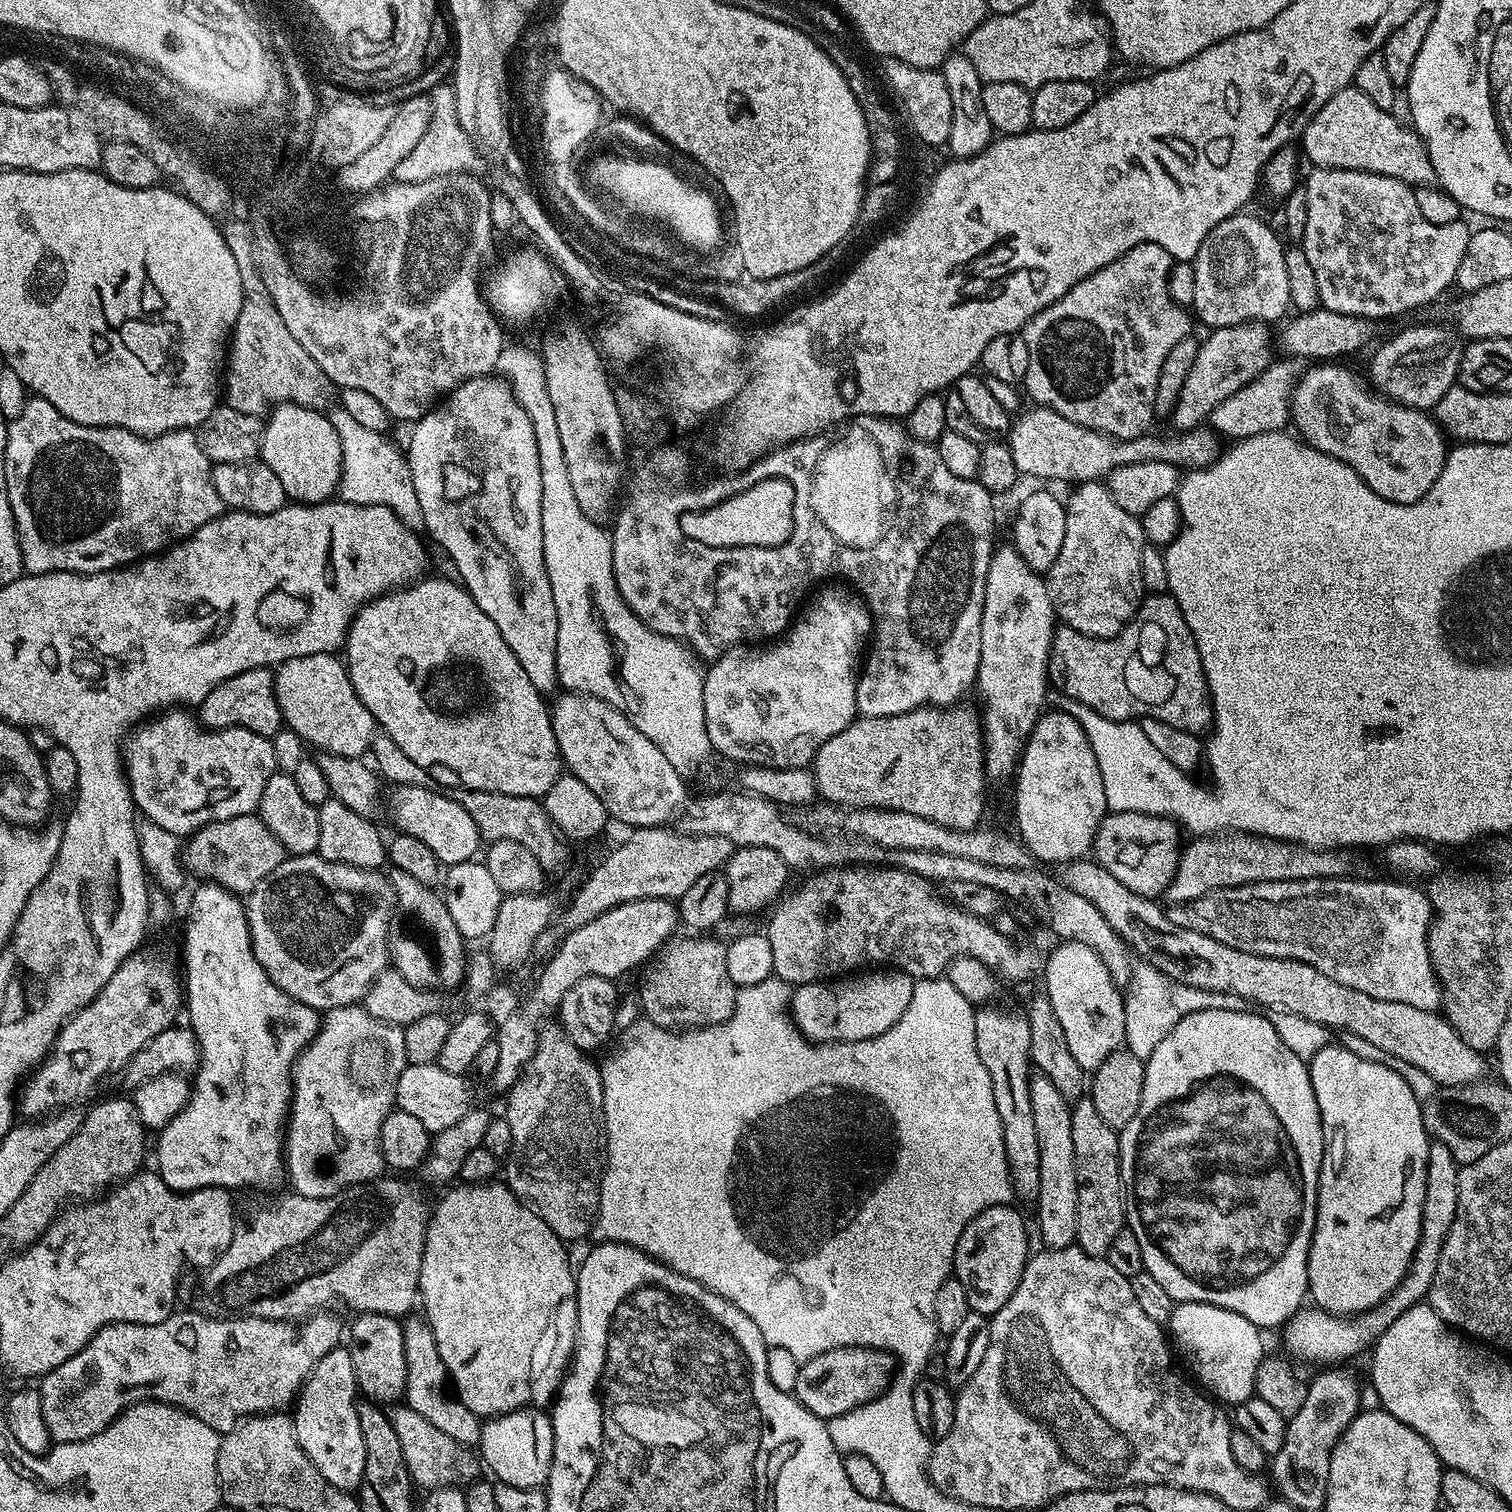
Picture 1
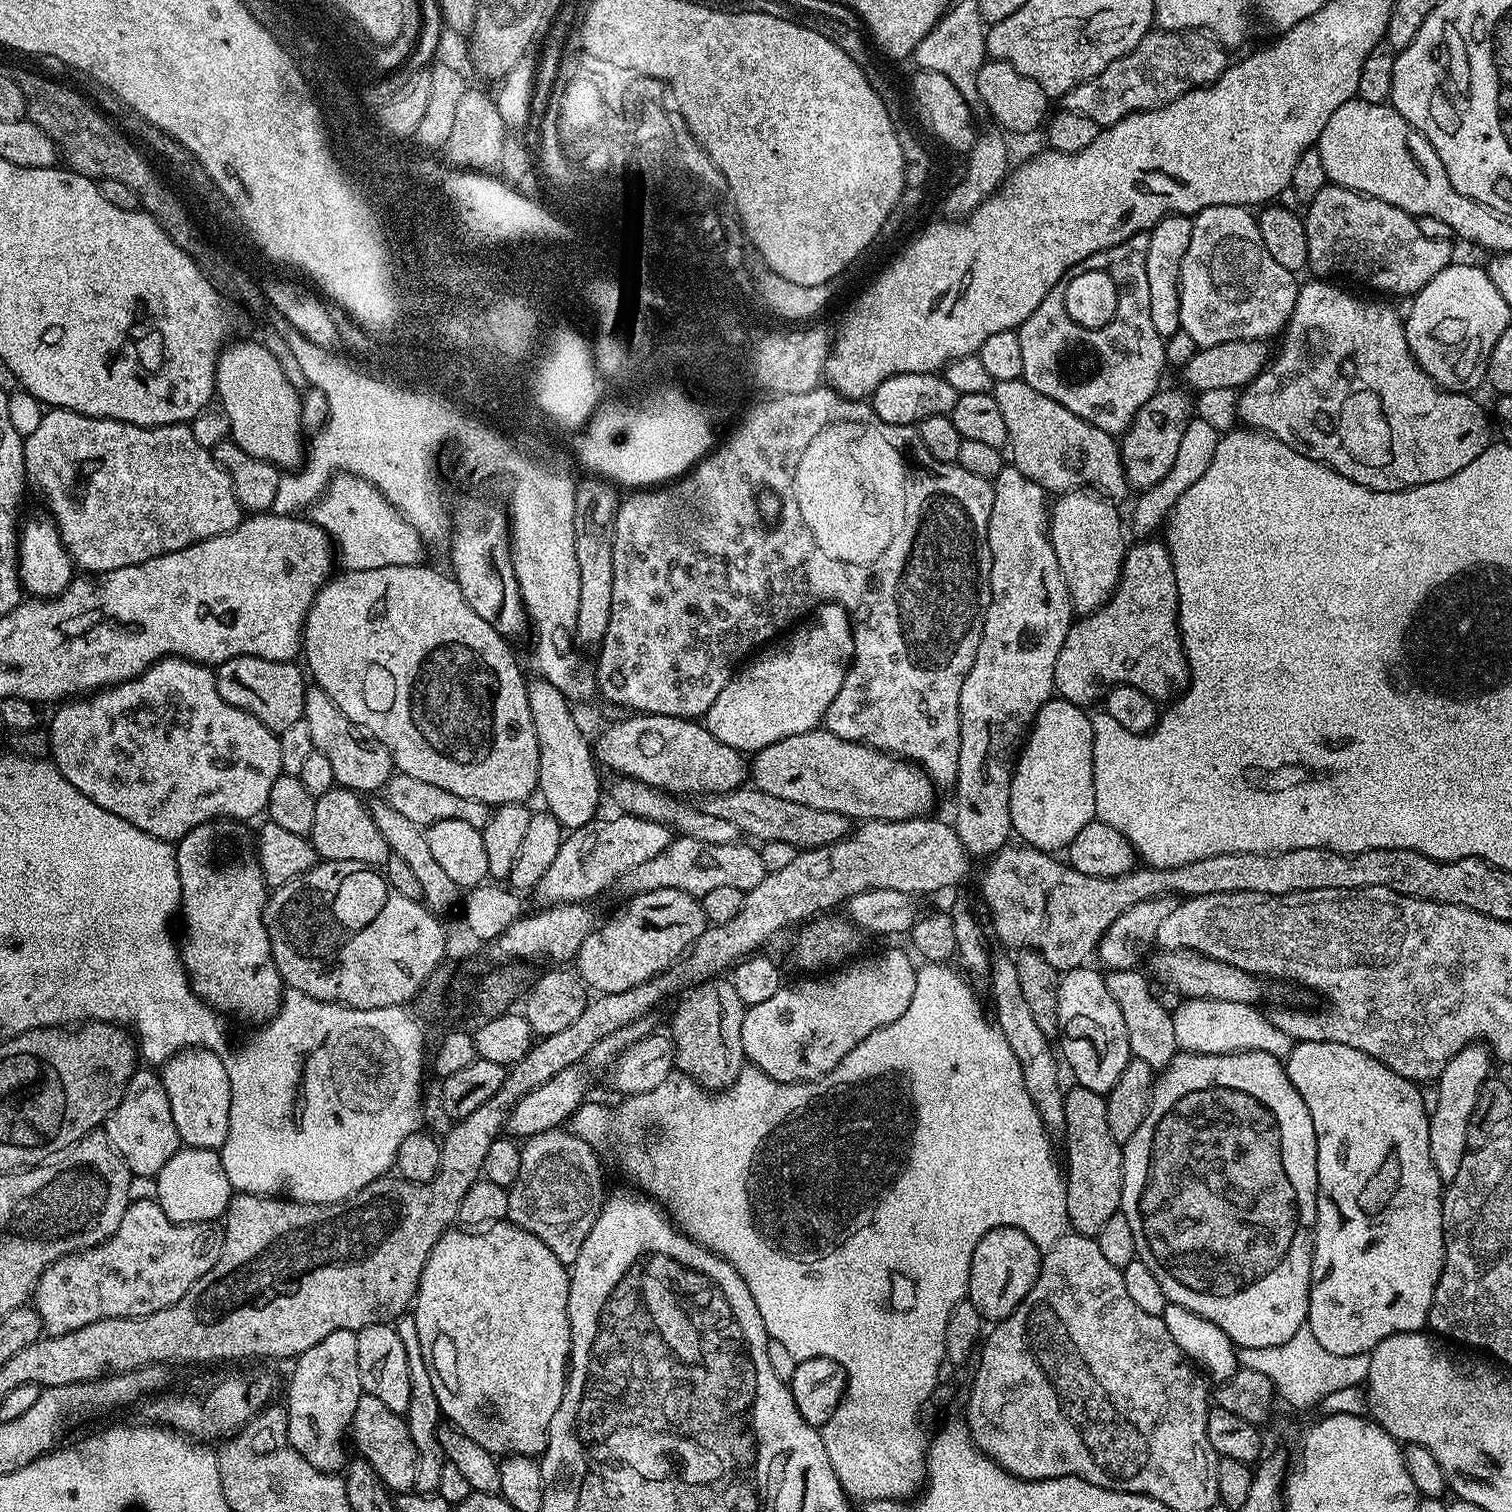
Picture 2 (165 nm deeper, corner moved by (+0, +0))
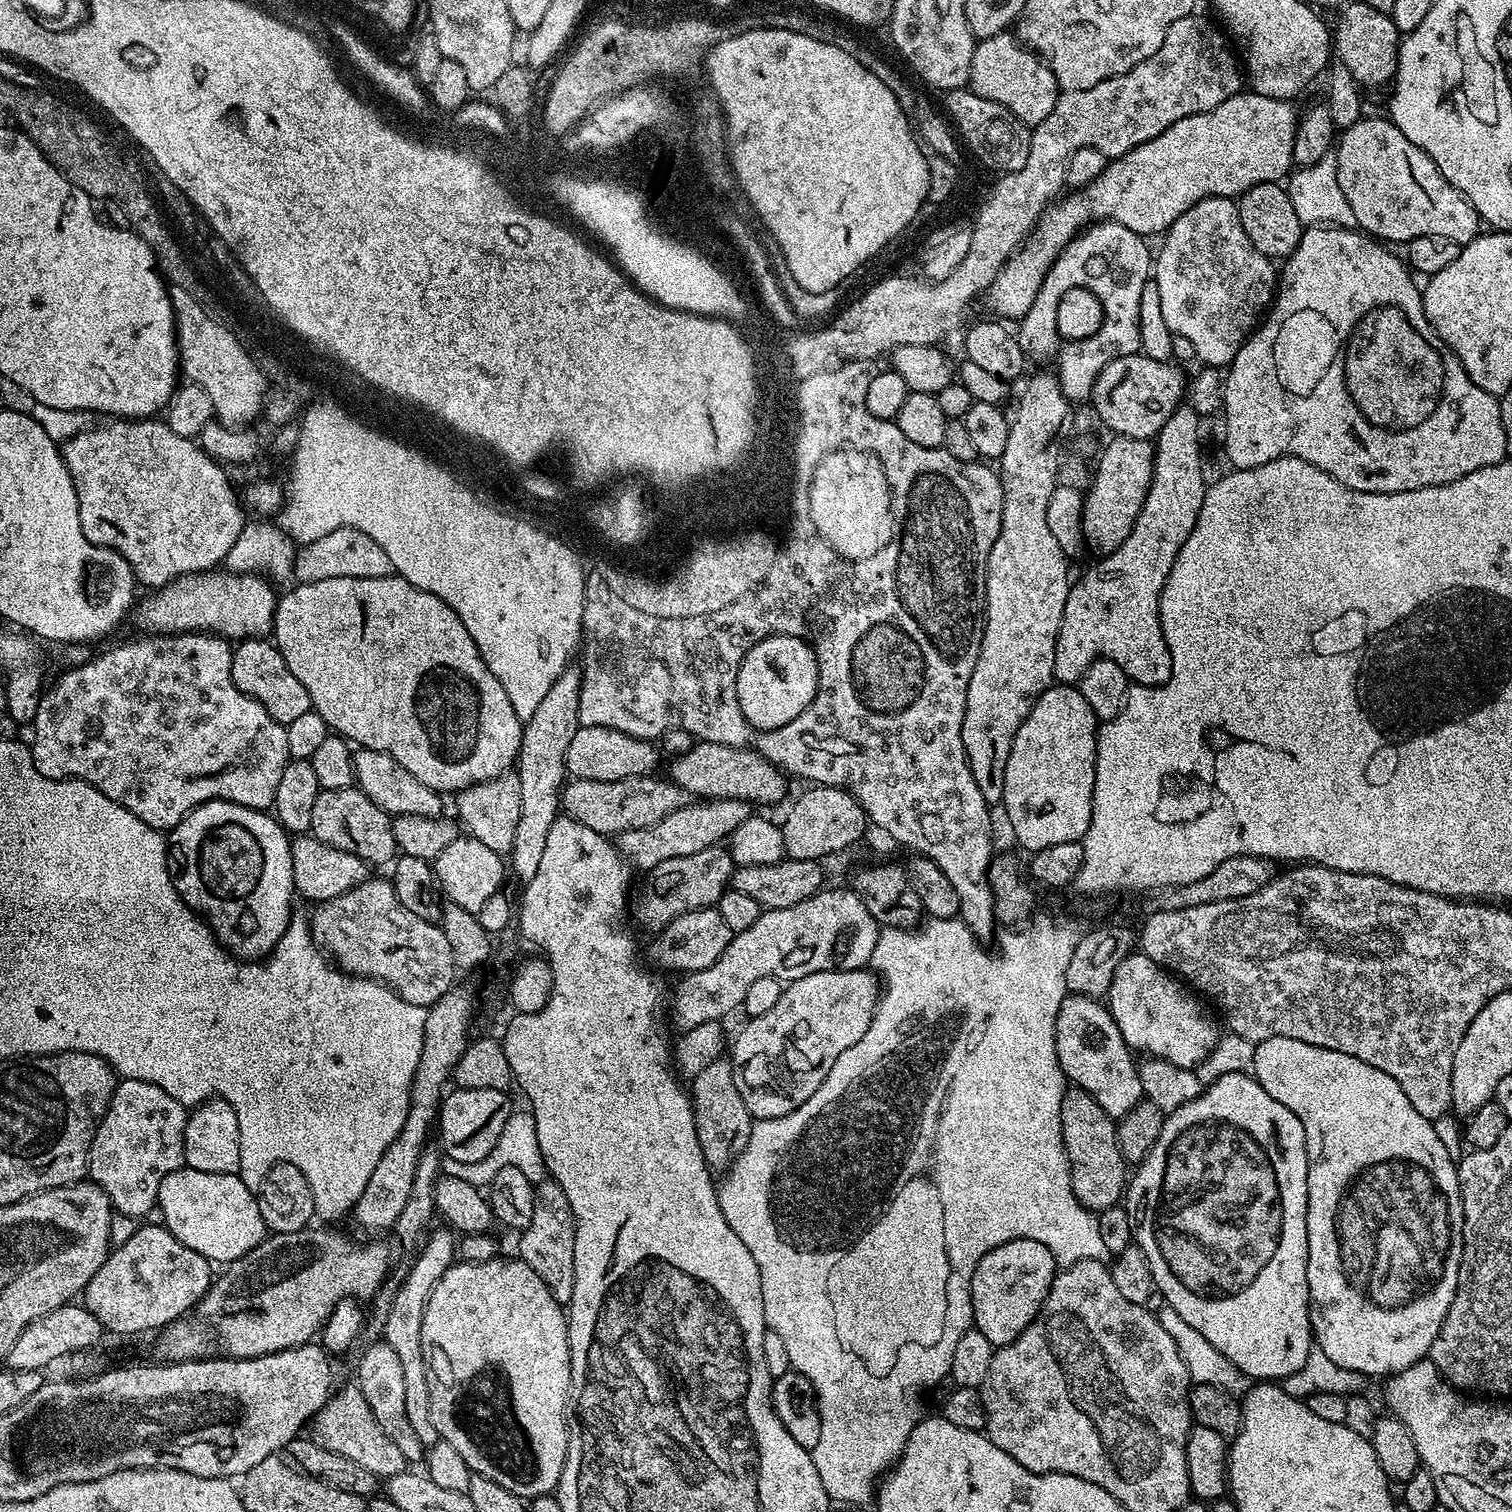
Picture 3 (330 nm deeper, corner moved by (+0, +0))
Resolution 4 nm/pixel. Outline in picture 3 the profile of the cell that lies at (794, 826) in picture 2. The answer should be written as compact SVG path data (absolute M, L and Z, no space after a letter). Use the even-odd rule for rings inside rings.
M656 774L627 776L614 782L572 778L560 793L560 807L568 820L590 826L590 830L605 838L616 838L622 832L649 828L654 826L654 822L662 822L666 814L674 814L674 810L685 808L694 800L692 793L682 790L682 786L667 778L659 780L658 777Z

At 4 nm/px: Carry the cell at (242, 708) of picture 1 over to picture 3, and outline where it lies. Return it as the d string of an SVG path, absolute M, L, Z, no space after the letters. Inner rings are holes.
M268 638L241 640L232 648L232 687L239 690L242 696L254 698L264 707L264 712L270 714L270 718L281 726L286 726L294 722L294 718L312 711L306 686L302 686L302 682L294 678L290 666L286 666L286 658L282 658L275 643Z

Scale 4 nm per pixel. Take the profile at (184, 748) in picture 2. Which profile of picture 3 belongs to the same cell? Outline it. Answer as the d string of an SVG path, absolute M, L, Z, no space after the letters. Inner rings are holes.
M186 632L182 638L144 638L148 640L132 640L128 644L128 648L108 648L104 652L104 656L100 656L96 660L96 664L85 662L79 665L76 672L68 672L64 676L64 680L60 680L56 684L56 688L49 687L46 694L40 697L40 713L35 716L30 725L32 731L32 740L30 739L30 747L32 749L32 761L34 766L40 769L40 773L48 776L51 780L62 780L65 778L79 778L87 782L87 784L95 784L99 792L104 792L106 798L110 798L114 802L118 802L122 806L126 806L130 810L130 814L134 814L138 818L142 818L142 822L151 824L153 828L161 830L171 830L176 827L178 822L182 822L184 816L189 816L194 808L199 804L205 804L208 800L232 800L236 804L241 804L247 808L259 808L268 810L272 808L272 794L278 790L278 778L280 777L280 769L286 767L289 762L288 747L286 746L286 727L281 726L276 720L270 718L270 714L264 712L264 707L256 702L254 698L242 696L236 688L232 687L232 648L226 646L225 641L220 638L210 638L206 632Z

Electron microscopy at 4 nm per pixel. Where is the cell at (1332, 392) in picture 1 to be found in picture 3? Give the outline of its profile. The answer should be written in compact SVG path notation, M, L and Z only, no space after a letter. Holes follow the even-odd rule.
M1305 227L1298 246L1283 261L1278 276L1279 291L1262 323L1244 341L1226 372L1222 409L1224 456L1232 463L1233 469L1253 468L1274 462L1274 458L1293 456L1302 458L1302 462L1310 462L1310 466L1318 466L1318 470L1359 492L1409 492L1449 484L1466 474L1474 474L1474 470L1505 463L1509 453L1499 399L1482 390L1482 386L1475 384L1470 374L1466 374L1460 359L1448 349L1426 318L1421 289L1412 281L1414 276L1407 263L1401 257L1399 260L1388 248L1391 247L1356 228Z

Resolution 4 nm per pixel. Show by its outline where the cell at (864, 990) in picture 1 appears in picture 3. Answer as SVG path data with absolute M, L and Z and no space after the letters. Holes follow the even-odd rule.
M867 967L856 969L841 968L837 971L808 974L792 983L784 984L784 993L777 1004L766 1014L758 1014L743 1022L744 1029L730 1044L730 1063L736 1071L736 1085L756 1120L769 1120L790 1114L822 1086L830 1066L838 1062L838 1054L843 1054L870 1030L872 1015L882 995L882 984L875 971Z

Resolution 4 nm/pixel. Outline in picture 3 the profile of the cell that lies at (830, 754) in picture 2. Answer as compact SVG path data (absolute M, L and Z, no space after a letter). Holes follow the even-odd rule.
M705 740L693 743L690 750L673 755L671 760L672 765L666 772L667 779L682 786L682 790L691 792L696 798L747 800L749 804L759 806L772 804L784 796L785 773L751 747L735 748Z

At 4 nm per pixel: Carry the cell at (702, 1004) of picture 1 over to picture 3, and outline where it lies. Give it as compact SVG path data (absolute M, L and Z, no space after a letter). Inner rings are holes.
M724 1058L710 1062L706 1070L691 1077L690 1095L702 1154L713 1173L723 1174L731 1168L738 1154L746 1150L746 1144L752 1140L754 1123L754 1118L736 1085L736 1071L732 1069L731 1063Z

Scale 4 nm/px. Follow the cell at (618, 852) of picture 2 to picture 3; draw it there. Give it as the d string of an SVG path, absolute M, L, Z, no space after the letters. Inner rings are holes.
M747 800L693 802L685 808L674 810L674 814L666 814L666 818L662 818L662 822L654 822L654 826L620 833L618 852L637 869L640 867L640 870L647 870L670 858L686 858L686 854L698 854L698 850L717 847L727 841L732 832L738 830L738 826L742 826L742 822L746 822L746 818L753 815L753 812L753 805Z

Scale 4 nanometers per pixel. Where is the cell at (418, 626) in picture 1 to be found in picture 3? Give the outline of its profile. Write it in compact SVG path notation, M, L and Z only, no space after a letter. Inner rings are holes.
M395 574L386 577L325 578L309 584L297 583L295 587L293 592L277 599L271 635L282 658L286 658L286 666L290 666L294 678L298 678L302 686L306 686L312 711L322 714L322 718L335 735L343 736L345 740L361 748L390 754L398 763L406 766L406 770L410 770L410 774L414 774L418 782L426 782L426 786L441 794L455 794L472 784L501 776L515 765L524 733L521 718L510 706L510 698L507 697L506 690L502 690L502 682L498 682L498 678L482 658L478 646L474 644L474 638L470 636L470 630L466 630L462 618L458 618L456 611L446 602L442 602L442 598L426 590L418 590L418 586Z

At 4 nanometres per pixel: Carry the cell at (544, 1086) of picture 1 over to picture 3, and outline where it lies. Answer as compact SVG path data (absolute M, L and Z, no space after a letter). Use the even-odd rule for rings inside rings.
M548 1178L536 1188L534 1202L534 1218L530 1218L530 1226L522 1230L524 1236L520 1240L519 1259L525 1260L542 1282L554 1294L554 1298L567 1306L572 1303L574 1294L574 1238L576 1237L576 1219L572 1213L570 1202L556 1181Z

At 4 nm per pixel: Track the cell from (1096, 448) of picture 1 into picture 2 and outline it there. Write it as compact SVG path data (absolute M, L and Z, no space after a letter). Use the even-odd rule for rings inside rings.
M1022 378L995 381L991 393L994 402L998 402L998 410L1002 410L1002 418L1006 418L1006 448L1010 453L1011 467L1026 474L1026 478L1038 482L1038 486L1042 486L1045 493L1063 494L1073 490L1091 490L1109 502L1120 502L1120 499L1130 492L1120 457L1120 445L1113 433L1098 430L1098 426L1078 418L1078 414L1070 414L1066 406L1054 402L1054 398L1046 398L1046 394L1038 394L1038 390L1034 390Z

